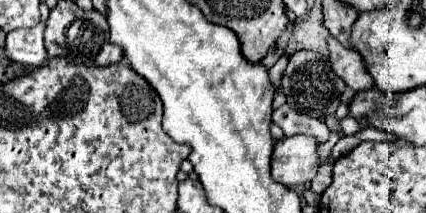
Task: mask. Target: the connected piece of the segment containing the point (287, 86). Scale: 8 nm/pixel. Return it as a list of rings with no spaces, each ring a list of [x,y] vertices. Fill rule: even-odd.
[[[301,50],[289,58],[289,66],[281,78],[281,88],[287,96],[287,104],[293,106],[297,112],[313,116],[313,118],[321,118],[327,114],[335,114],[337,106],[341,104],[345,82],[337,74],[333,74],[331,64],[325,56],[321,56],[319,52]]]

